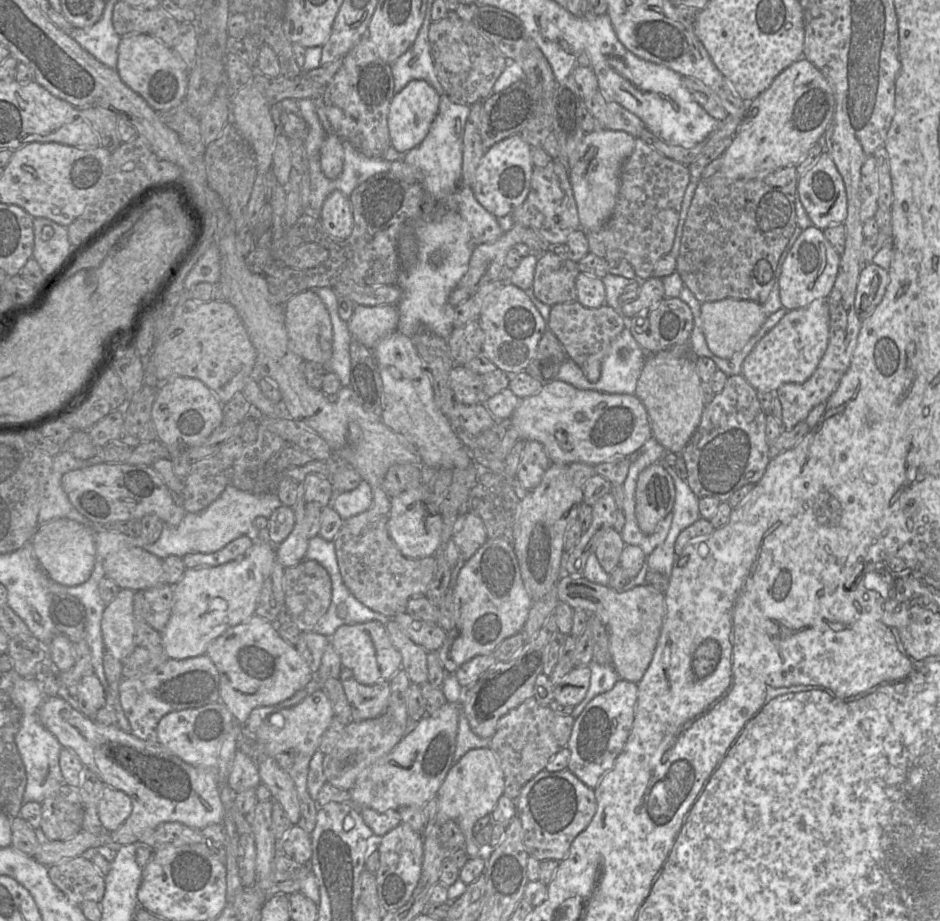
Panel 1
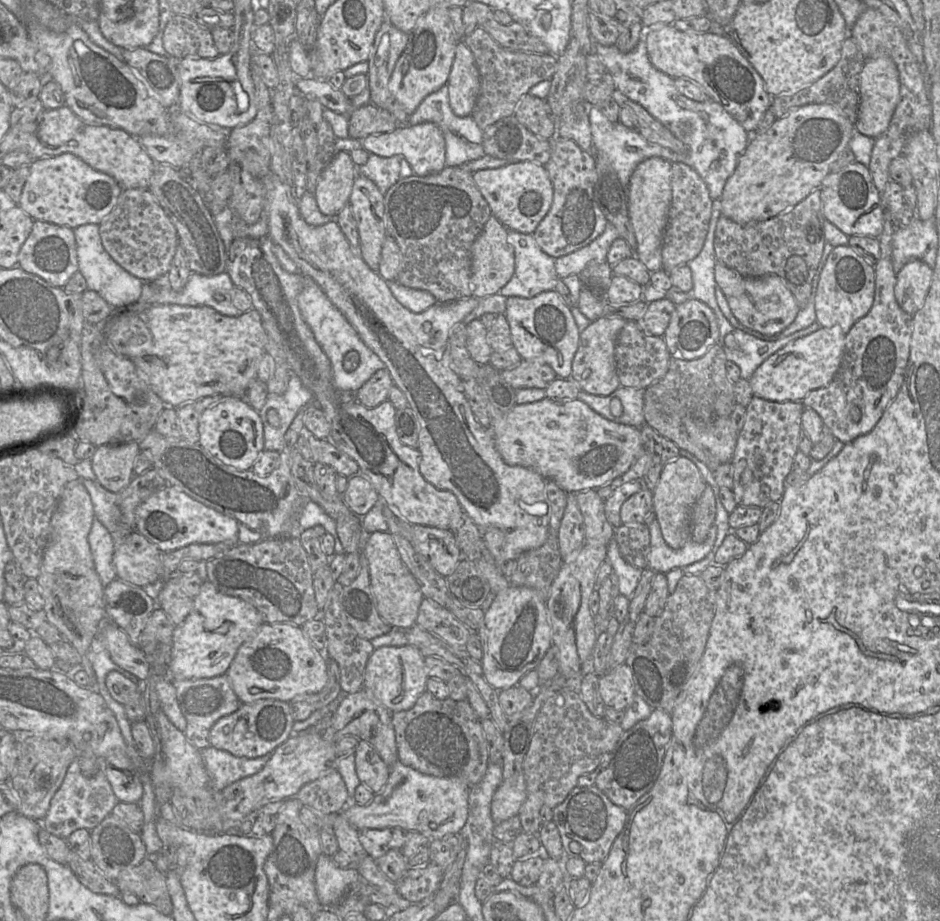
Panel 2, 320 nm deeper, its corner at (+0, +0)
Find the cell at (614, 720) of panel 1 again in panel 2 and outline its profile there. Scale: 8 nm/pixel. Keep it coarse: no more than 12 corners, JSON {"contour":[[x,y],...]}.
{"contour":[[654,709],[624,731],[595,785],[627,812],[652,790],[671,736]]}

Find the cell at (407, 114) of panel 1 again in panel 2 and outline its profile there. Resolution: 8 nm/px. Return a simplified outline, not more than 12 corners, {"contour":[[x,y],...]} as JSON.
{"contour":[[434,123],[371,134],[362,149],[400,155],[414,174],[446,167],[446,143]]}

